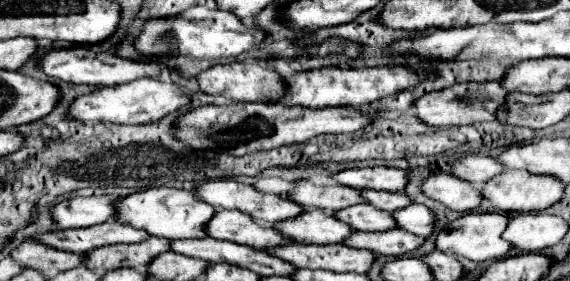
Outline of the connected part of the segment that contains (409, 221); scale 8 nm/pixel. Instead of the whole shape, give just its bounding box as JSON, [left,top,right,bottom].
[394,204,436,238]

